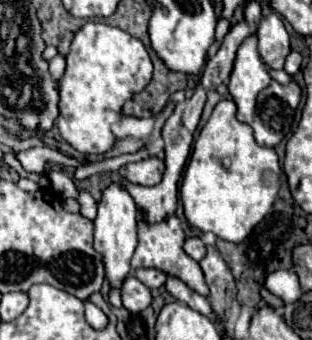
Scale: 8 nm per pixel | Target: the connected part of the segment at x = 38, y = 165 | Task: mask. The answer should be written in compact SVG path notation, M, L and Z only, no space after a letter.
M49 146L31 148L31 150L16 153L16 157L21 165L32 173L45 171L47 162L55 162L61 166L81 166L81 162L77 162L75 158L69 158Z

